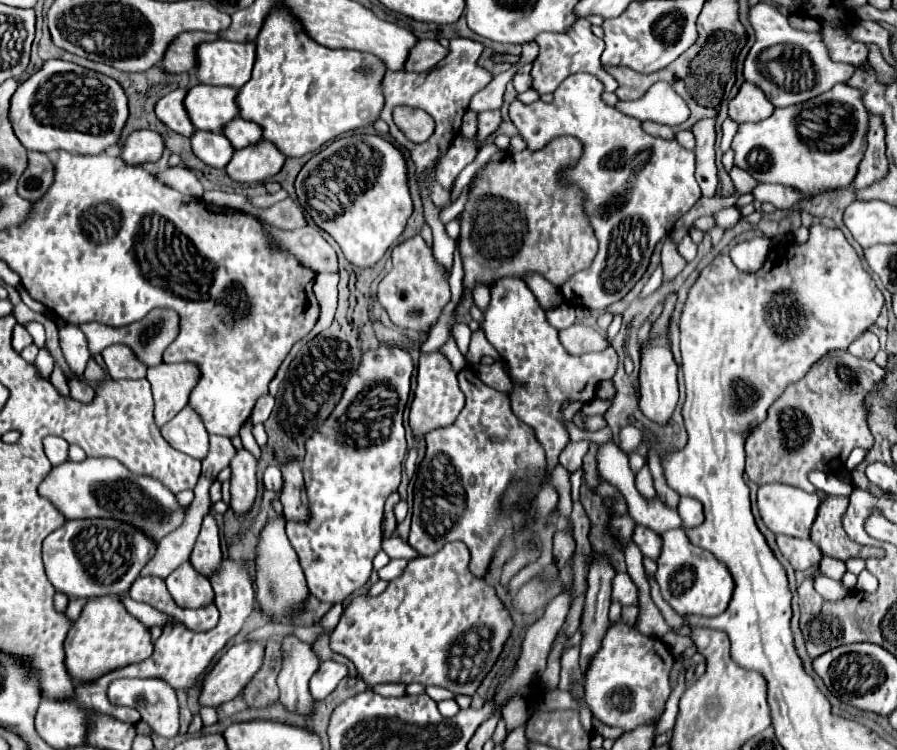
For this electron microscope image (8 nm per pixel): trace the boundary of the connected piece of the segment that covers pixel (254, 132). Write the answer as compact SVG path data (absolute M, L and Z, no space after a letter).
M235 117L231 123L227 123L221 133L231 141L231 145L235 149L243 149L251 143L257 143L261 139L261 129L259 125L255 127L255 123L251 121L245 121L241 117Z

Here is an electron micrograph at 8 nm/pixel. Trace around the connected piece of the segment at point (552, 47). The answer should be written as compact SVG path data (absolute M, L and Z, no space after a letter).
M579 19L577 27L571 27L571 31L567 31L567 35L543 33L535 41L539 45L539 55L533 61L531 77L533 77L533 89L537 93L553 93L555 87L565 77L569 77L573 73L591 73L605 85L605 91L615 91L617 89L615 79L609 73L605 73L603 65L601 65L601 53L605 49L605 41L593 35L591 23L587 19Z

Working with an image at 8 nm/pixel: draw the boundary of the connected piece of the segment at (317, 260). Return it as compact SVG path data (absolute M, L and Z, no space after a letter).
M303 227L283 233L283 243L289 253L295 253L297 261L319 273L337 273L337 253L323 239L315 227Z

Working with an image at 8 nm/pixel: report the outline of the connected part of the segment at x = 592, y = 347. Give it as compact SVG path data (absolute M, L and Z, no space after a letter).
M593 327L559 331L559 339L561 339L561 345L571 355L583 355L583 353L589 353L589 351L603 351L603 349L609 347L609 341Z

